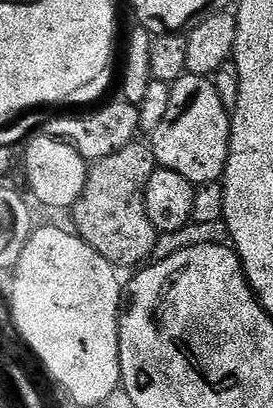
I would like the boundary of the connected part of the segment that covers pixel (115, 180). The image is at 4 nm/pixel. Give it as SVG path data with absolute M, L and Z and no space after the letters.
M141 141L128 143L123 149L96 160L90 166L87 185L83 185L83 193L79 201L75 201L75 205L71 208L72 230L84 243L91 245L91 249L95 249L99 257L106 259L115 268L140 268L150 258L148 255L157 247L159 233L155 225L151 225L151 217L147 217L147 205L145 204L147 181L151 181L151 173L156 170L158 170L158 165L157 160L153 157L152 146L145 144L144 147Z

